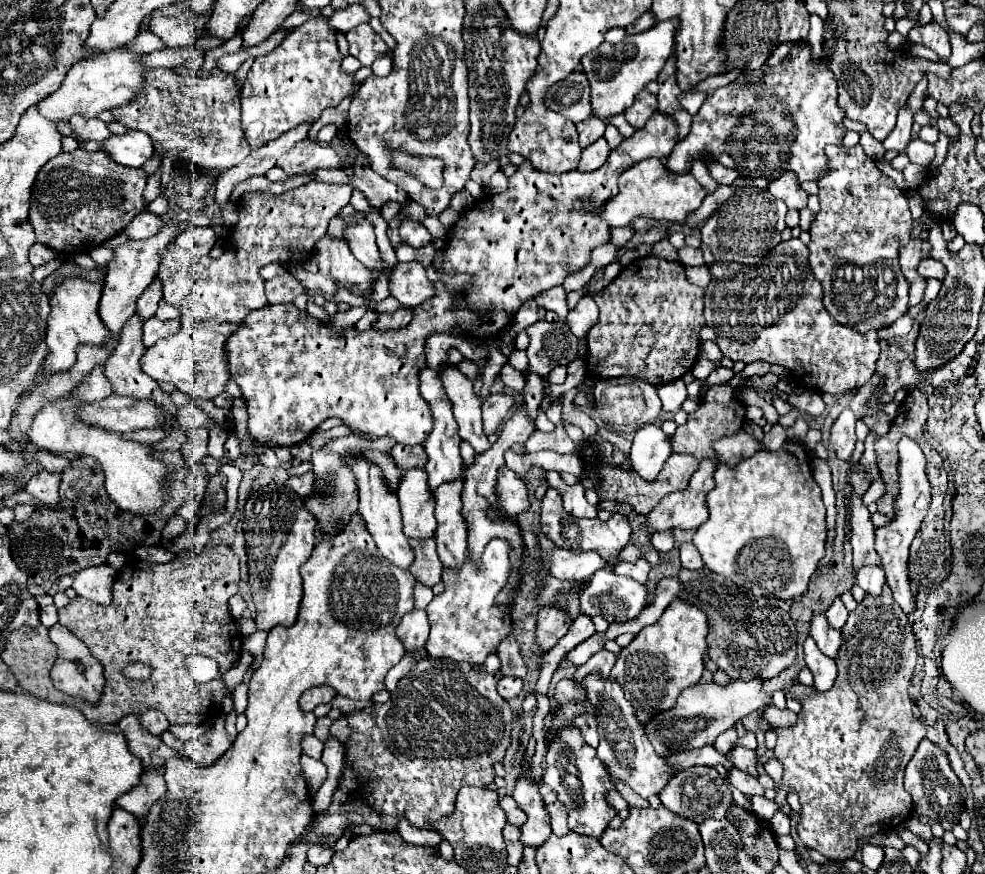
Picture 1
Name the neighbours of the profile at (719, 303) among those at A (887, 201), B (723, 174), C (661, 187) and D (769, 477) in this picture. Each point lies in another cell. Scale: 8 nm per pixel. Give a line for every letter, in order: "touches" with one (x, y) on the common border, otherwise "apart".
A: touches (823, 303)
B: apart
C: apart
D: apart

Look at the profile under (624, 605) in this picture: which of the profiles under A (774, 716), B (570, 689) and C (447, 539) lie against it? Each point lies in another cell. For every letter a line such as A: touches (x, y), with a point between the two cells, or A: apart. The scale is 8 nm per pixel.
A: apart
B: apart
C: apart

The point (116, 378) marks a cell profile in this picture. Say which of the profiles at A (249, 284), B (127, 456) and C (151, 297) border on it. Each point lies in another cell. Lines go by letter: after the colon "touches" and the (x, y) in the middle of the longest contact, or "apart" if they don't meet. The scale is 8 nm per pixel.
A: touches (143, 369)
B: touches (107, 379)
C: touches (139, 316)

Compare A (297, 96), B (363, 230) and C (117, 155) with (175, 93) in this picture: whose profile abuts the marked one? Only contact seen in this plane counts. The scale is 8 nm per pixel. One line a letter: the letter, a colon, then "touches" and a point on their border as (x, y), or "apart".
A: touches (240, 122)
B: apart
C: touches (147, 134)

